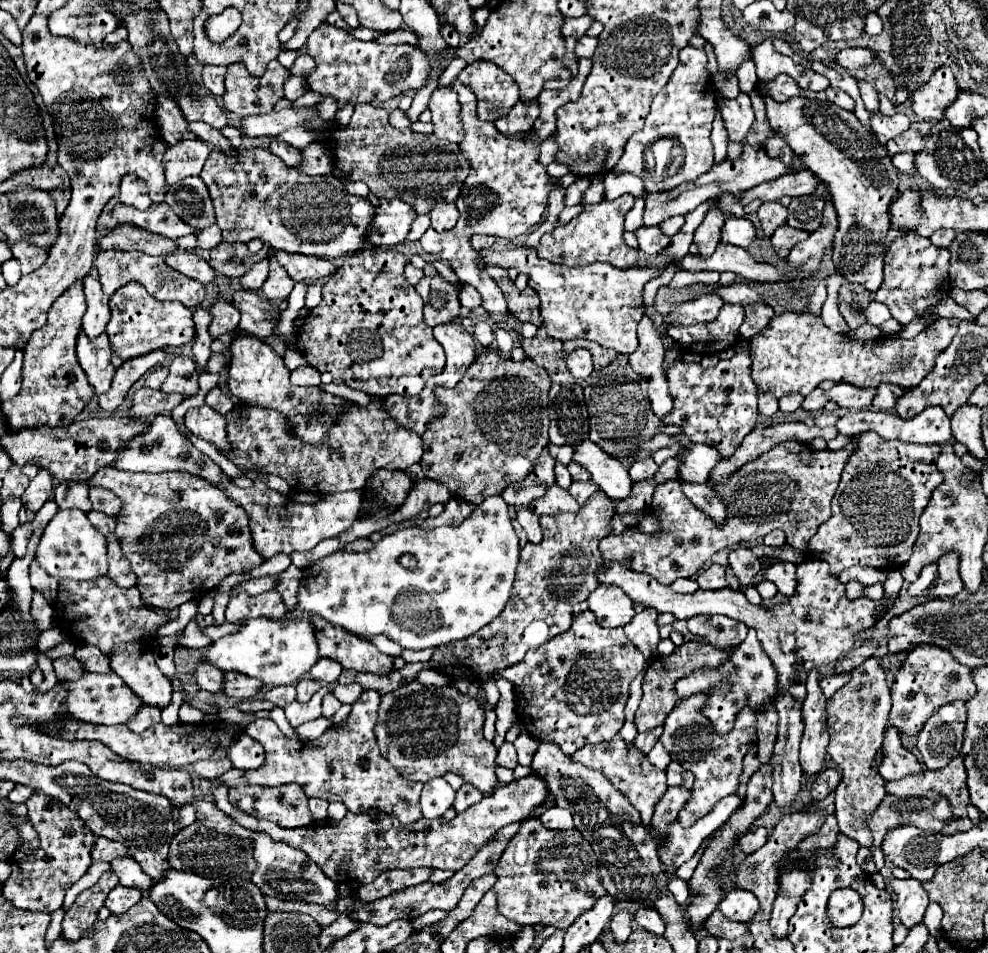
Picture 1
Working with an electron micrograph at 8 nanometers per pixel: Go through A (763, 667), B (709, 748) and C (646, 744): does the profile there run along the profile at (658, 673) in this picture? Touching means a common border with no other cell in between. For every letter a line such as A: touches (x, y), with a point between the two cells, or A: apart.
A: touches (699, 670)
B: touches (669, 713)
C: touches (651, 729)

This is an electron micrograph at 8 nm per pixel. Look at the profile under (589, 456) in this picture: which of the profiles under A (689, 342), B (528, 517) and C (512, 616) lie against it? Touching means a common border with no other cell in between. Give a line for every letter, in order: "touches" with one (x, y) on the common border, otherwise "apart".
A: apart
B: apart
C: touches (606, 494)

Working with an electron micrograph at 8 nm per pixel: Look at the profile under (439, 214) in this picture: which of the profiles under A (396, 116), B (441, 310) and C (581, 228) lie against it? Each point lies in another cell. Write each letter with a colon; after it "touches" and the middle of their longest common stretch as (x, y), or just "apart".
A: apart
B: apart
C: apart

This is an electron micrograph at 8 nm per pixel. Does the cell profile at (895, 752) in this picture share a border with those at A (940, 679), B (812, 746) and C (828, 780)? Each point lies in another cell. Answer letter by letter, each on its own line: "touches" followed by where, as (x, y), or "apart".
A: touches (894, 727)
B: apart
C: apart

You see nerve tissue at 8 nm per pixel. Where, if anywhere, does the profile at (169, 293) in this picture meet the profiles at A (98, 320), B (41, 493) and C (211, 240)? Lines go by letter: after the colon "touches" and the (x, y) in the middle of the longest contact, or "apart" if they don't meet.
A: touches (101, 288)
B: apart
C: apart

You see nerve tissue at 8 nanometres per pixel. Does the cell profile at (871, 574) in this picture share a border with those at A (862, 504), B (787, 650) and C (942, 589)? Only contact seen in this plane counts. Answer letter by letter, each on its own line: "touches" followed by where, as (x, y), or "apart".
A: touches (855, 565)
B: touches (840, 581)
C: apart

